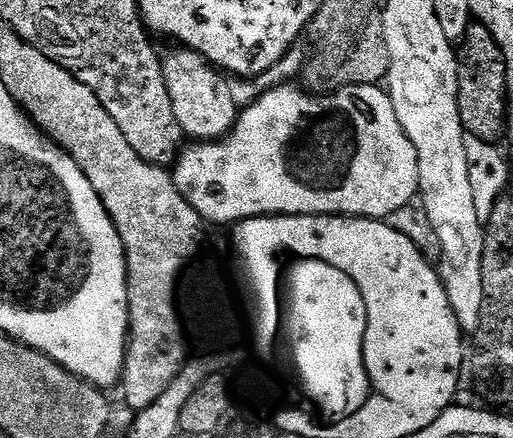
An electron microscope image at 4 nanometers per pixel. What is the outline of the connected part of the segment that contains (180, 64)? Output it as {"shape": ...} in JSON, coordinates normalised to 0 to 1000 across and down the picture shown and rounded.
{"shape":[[[337,110],[316,130],[316,167],[324,203],[337,240],[341,276],[359,308],[384,324],[433,317],[456,292],[464,274],[466,242],[446,199],[446,178],[396,128],[372,112]]]}

